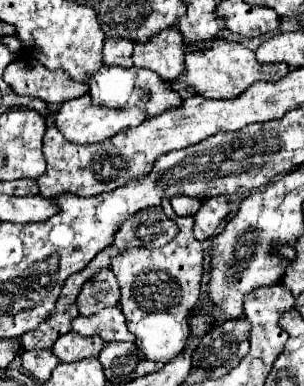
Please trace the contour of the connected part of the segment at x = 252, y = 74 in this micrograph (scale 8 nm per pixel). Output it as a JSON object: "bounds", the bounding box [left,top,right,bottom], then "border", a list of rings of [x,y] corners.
{"bounds":[172,39,288,99],"border":[[[226,39],[216,41],[210,49],[186,51],[186,73],[182,75],[182,85],[172,85],[174,91],[186,89],[186,85],[194,87],[198,95],[210,99],[234,99],[244,93],[256,81],[278,81],[288,75],[286,63],[258,63],[254,51],[242,47],[240,43],[232,43]]]}

